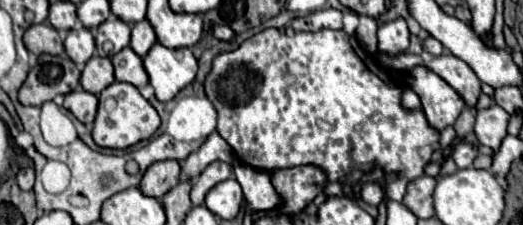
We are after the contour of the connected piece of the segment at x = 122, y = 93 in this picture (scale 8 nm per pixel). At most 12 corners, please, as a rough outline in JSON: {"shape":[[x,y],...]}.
{"shape":[[131,83],[99,95],[93,141],[127,149],[161,125]]}

